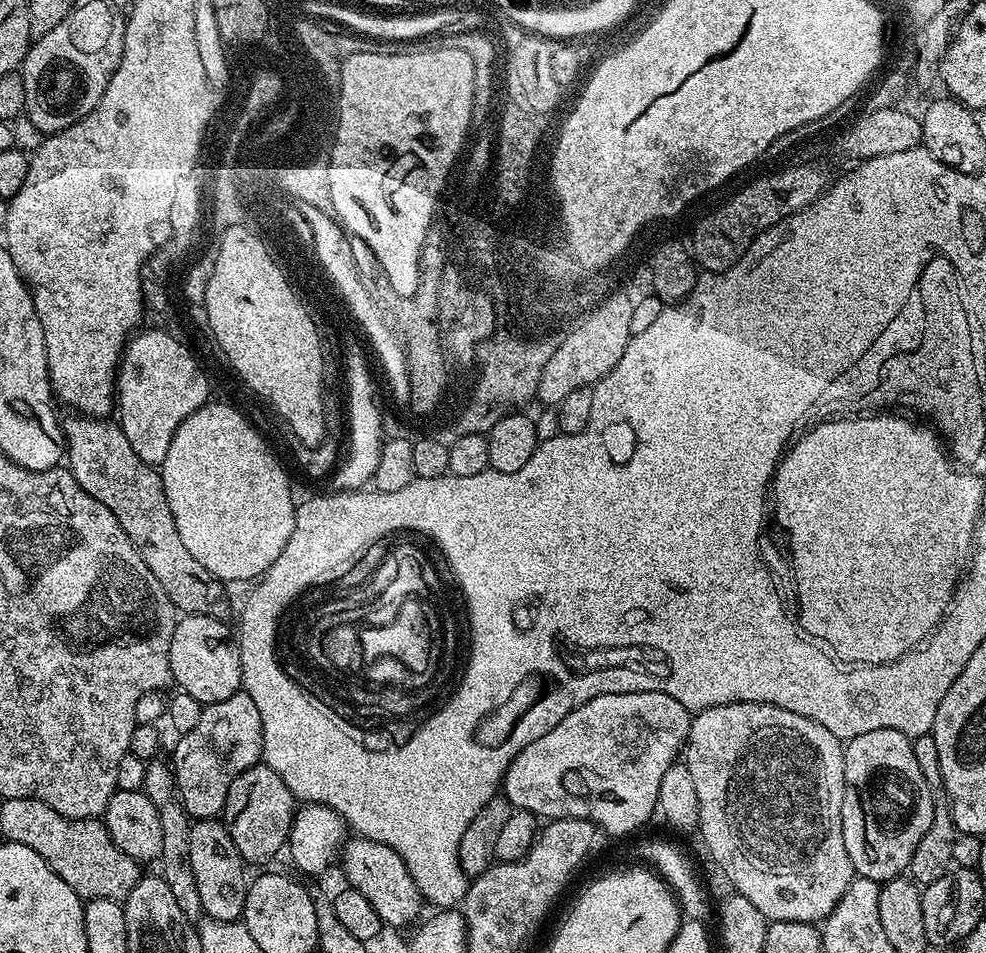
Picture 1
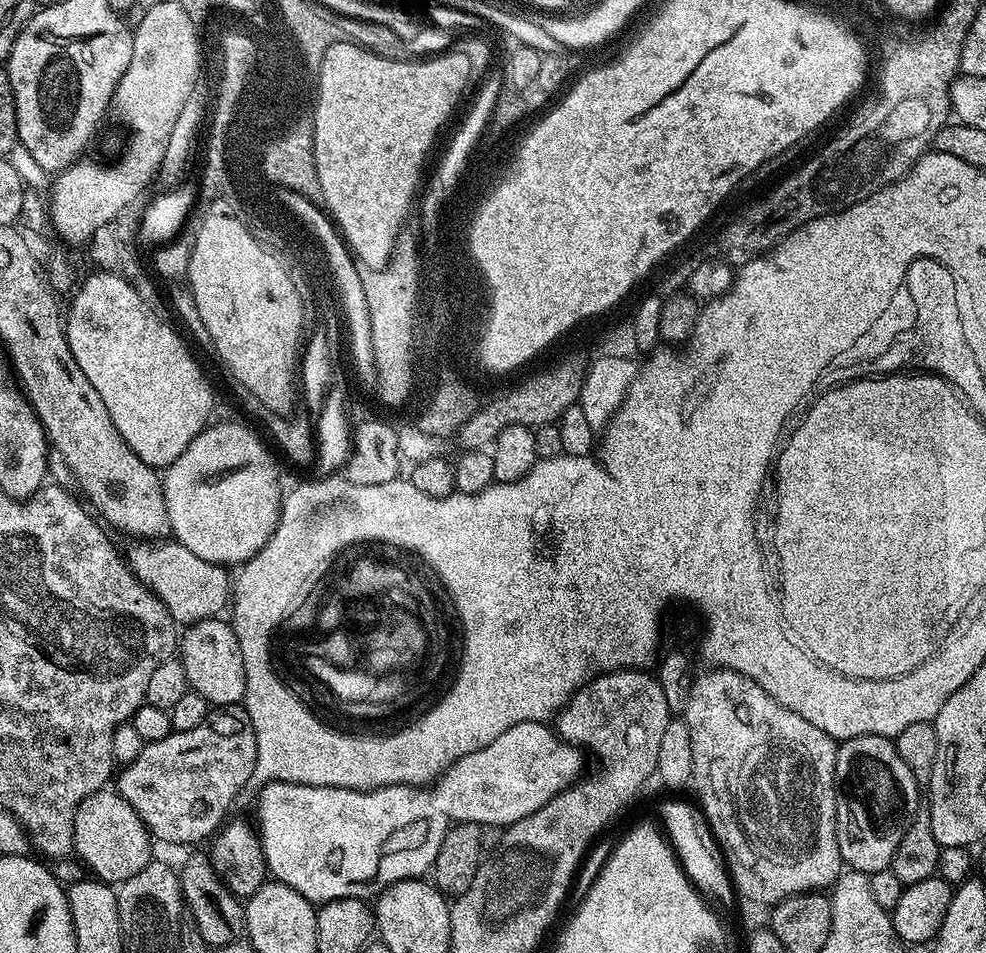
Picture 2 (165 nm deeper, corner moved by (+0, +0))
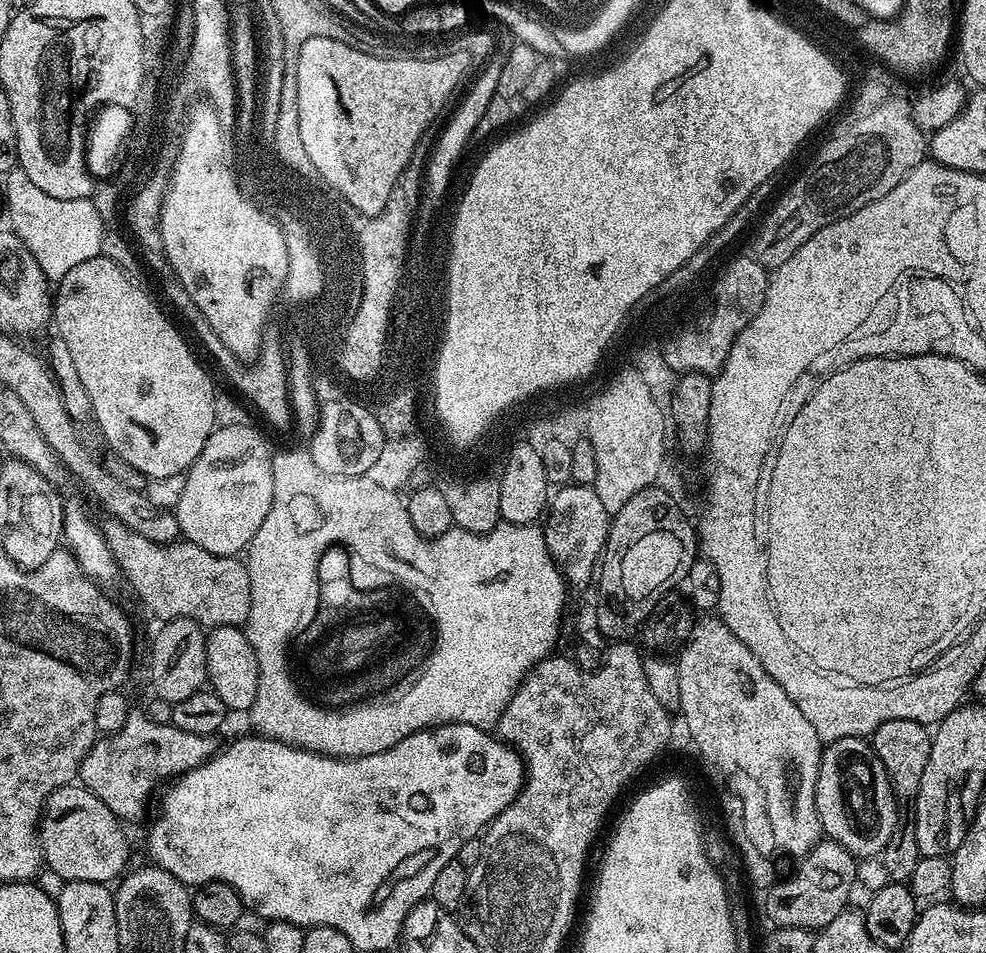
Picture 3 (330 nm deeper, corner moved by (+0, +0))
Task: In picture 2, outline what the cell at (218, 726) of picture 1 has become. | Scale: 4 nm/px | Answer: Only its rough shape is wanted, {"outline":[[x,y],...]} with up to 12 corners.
{"outline":[[248,711],[144,744],[114,788],[153,841],[215,836],[252,780]]}

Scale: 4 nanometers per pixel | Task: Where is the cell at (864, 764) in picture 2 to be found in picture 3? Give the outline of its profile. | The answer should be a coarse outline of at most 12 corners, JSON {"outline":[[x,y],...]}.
{"outline":[[867,739],[821,751],[816,809],[827,839],[880,856],[898,801]]}

